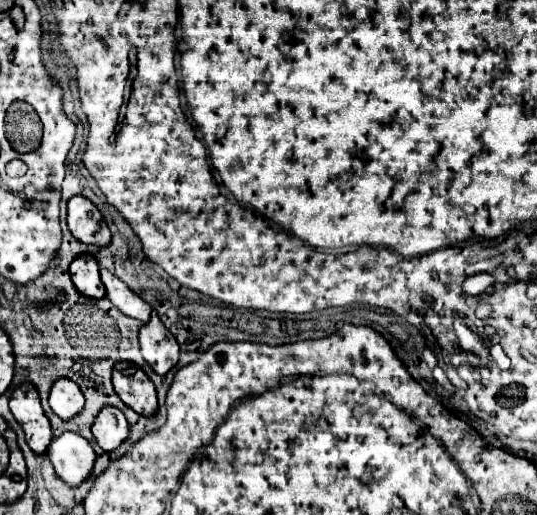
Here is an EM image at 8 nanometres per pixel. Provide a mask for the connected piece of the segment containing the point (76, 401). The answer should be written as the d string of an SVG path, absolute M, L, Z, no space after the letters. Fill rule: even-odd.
M57 380L51 388L49 394L49 404L51 410L61 418L61 420L71 420L83 410L85 398L79 390L79 386L71 380Z

